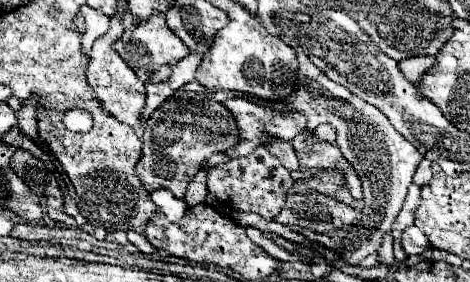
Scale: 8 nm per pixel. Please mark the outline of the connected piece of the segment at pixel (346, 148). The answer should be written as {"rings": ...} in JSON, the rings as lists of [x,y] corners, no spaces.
{"rings":[[[296,52],[296,58],[298,58],[296,86],[288,102],[290,106],[306,112],[308,116],[306,128],[316,128],[322,122],[328,122],[336,128],[336,144],[362,180],[362,192],[364,192],[362,212],[366,214],[362,216],[360,212],[360,218],[365,221],[364,225],[362,225],[362,220],[358,220],[358,224],[350,224],[328,234],[318,234],[312,230],[302,230],[302,234],[312,242],[324,244],[340,252],[346,262],[360,264],[368,254],[378,250],[384,236],[391,231],[398,212],[402,210],[406,190],[416,174],[416,168],[422,156],[400,132],[392,128],[388,118],[376,106],[364,102],[352,92],[346,92],[342,84],[330,80],[316,64],[312,64],[312,60],[306,54]]]}

